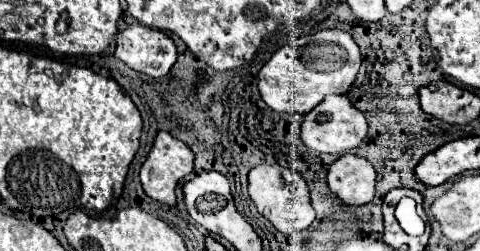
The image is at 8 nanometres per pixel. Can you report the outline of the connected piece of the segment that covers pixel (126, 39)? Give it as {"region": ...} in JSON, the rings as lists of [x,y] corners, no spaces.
{"region":[[[137,24],[117,34],[115,56],[133,70],[157,78],[171,70],[177,50],[165,32]]]}

